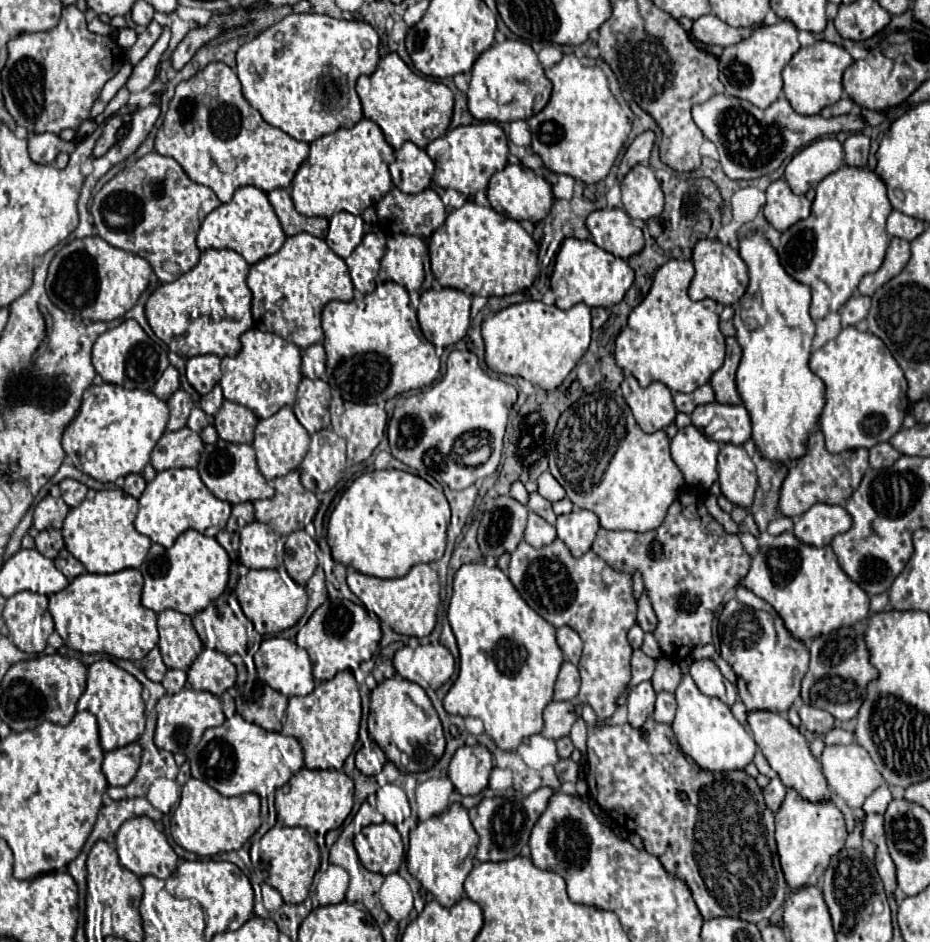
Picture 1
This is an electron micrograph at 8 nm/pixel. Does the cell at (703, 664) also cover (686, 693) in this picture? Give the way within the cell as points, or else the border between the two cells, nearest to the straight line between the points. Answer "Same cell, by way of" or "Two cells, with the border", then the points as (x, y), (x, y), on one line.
Two cells, with the border (689, 673), (694, 683), (696, 683), (696, 687), (704, 695), (718, 697), (720, 701), (731, 706)

